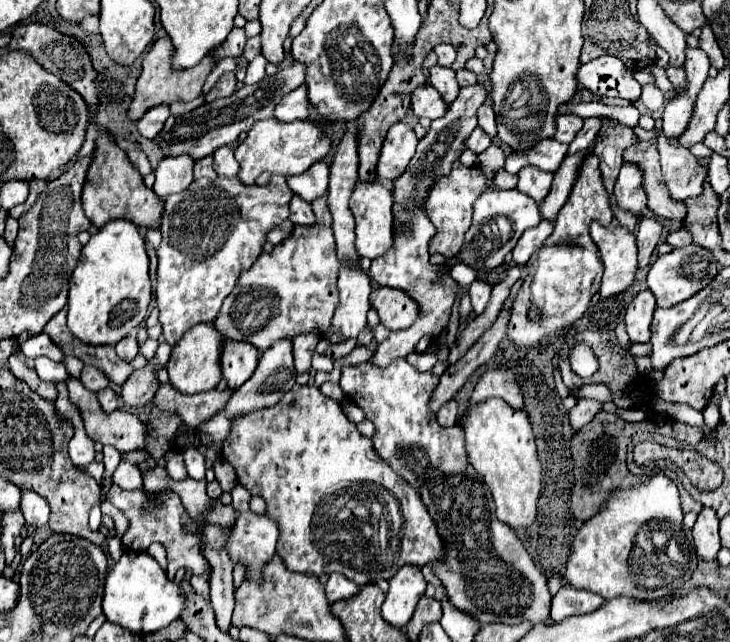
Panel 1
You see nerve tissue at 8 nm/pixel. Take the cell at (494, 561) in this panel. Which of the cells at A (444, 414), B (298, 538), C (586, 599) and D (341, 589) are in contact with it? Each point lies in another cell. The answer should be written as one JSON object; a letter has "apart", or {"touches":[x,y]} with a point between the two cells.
{"A":{"touches":[442,425]},"B":{"touches":[418,494]},"C":{"touches":[550,609]},"D":"apart"}

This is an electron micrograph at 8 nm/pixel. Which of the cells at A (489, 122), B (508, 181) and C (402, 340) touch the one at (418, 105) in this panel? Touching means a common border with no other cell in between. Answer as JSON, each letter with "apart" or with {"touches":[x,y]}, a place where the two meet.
{"A":"apart","B":"apart","C":{"touches":[442,115]}}

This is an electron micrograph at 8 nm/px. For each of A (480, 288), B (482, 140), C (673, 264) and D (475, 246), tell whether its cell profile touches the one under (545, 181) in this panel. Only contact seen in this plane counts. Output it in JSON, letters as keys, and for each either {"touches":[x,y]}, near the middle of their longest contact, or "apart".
{"A":"apart","B":"apart","C":"apart","D":{"touches":[528,195]}}

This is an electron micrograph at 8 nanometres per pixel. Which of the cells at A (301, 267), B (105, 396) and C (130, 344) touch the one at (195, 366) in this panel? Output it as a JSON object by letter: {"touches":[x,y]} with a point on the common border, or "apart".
{"A":{"touches":[219,330]},"B":"apart","C":"apart"}

